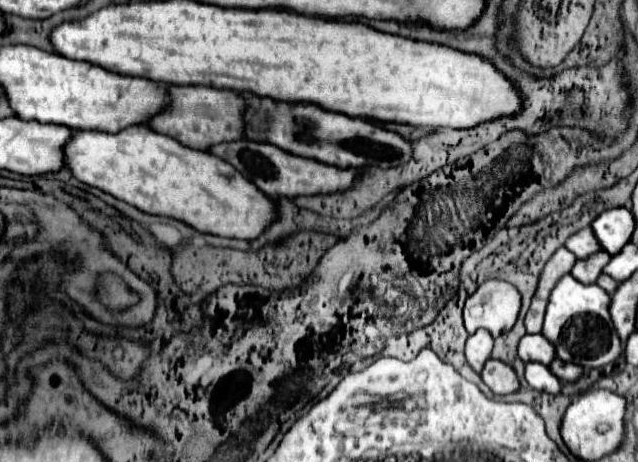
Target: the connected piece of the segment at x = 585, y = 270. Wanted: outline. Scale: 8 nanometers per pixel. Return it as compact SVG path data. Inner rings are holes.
M598 250L596 254L592 254L584 260L576 260L570 274L582 284L594 284L596 278L600 276L602 268L608 264L608 260L610 260L610 254L606 250Z

